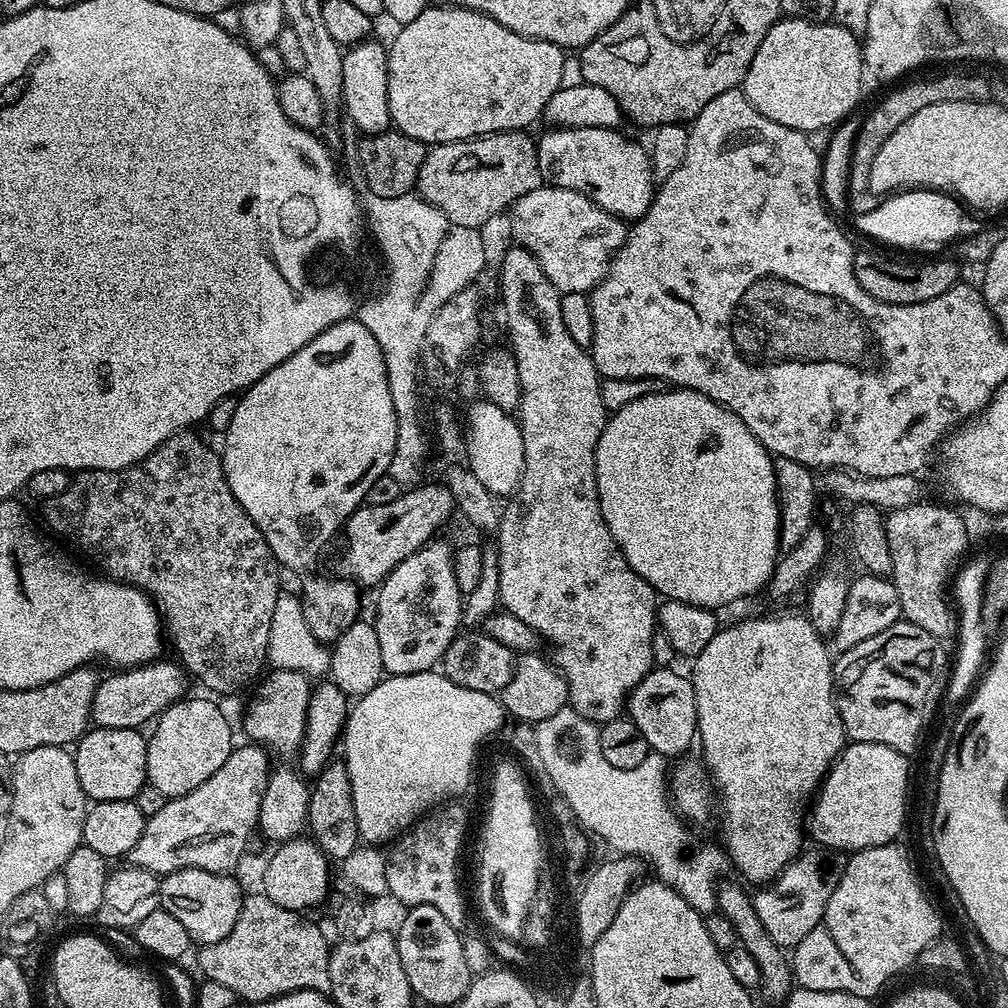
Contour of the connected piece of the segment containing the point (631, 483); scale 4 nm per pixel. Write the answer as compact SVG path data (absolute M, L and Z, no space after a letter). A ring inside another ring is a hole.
M673 387L666 392L646 394L608 417L608 424L602 430L602 438L596 447L596 485L600 495L602 518L622 550L629 566L646 581L652 591L664 600L677 600L699 608L720 610L723 604L732 604L743 596L752 596L763 589L776 568L780 547L780 502L776 494L776 466L773 457L750 434L746 422L738 418L729 408L711 400L706 394L692 388Z

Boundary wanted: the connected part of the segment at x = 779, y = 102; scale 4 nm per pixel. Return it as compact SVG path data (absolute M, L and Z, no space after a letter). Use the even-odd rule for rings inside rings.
M783 17L772 24L766 38L762 40L750 69L744 75L742 91L764 117L810 134L812 130L829 129L853 113L851 111L862 92L862 74L865 70L861 41L848 28L835 22L811 23L804 19Z

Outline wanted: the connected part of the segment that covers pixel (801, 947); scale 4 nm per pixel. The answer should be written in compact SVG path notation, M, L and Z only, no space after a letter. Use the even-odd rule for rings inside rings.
M893 842L861 848L853 851L852 856L843 865L838 886L834 886L834 894L830 894L830 902L826 902L826 914L821 924L814 926L802 942L798 942L790 952L793 977L800 978L803 972L816 968L806 980L810 990L826 990L827 992L845 992L875 998L880 987L887 980L895 978L899 972L915 965L920 955L934 941L941 939L940 916L934 905L928 901L908 856L899 848L899 843Z

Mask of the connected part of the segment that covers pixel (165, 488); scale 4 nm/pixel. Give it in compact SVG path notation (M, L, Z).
M185 430L177 432L162 446L158 446L145 458L139 460L137 464L132 464L123 472L98 472L89 470L73 475L68 482L68 489L62 494L58 494L53 500L43 501L44 520L60 536L65 536L72 544L77 544L84 552L89 552L92 556L100 559L100 568L105 577L119 580L121 584L131 584L134 588L139 588L149 593L162 617L163 631L172 639L172 644L176 647L179 663L183 665L189 673L192 672L208 688L213 688L216 692L236 692L240 684L248 684L256 675L263 673L268 659L268 643L270 642L270 618L274 618L274 606L278 598L282 595L280 588L280 575L282 569L277 564L266 538L254 526L250 514L242 510L238 498L228 485L228 479L224 477L224 462L219 451L216 452L204 440L199 440L195 436L195 431Z

